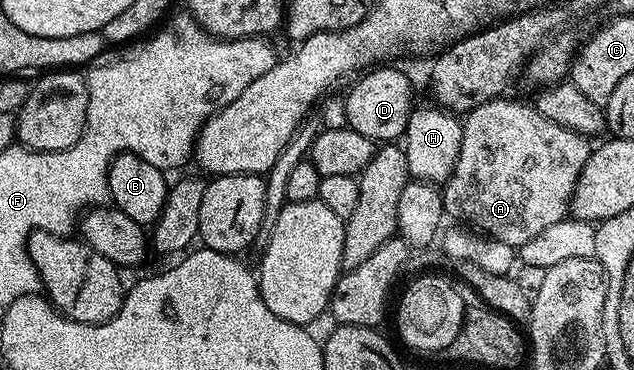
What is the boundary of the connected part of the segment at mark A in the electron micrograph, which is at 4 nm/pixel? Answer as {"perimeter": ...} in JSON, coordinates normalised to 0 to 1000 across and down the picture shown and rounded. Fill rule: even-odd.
{"perimeter":[[[787,262],[784,268],[773,268],[770,276],[760,278],[757,286],[737,300],[732,311],[729,322],[726,424],[719,435],[716,465],[711,468],[710,481],[703,486],[700,503],[696,508],[697,557],[702,578],[708,584],[708,589],[711,581],[713,589],[724,592],[724,597],[729,600],[724,605],[740,608],[749,627],[759,630],[782,651],[795,651],[795,662],[817,673],[868,608],[874,608],[886,592],[894,589],[896,573],[902,559],[905,516],[912,505],[912,481],[932,414],[934,386],[926,368],[909,359],[902,349],[890,349],[890,338],[877,338],[877,327],[864,327],[864,316],[853,311],[834,276],[822,278],[817,268],[798,265],[800,262]]]}

